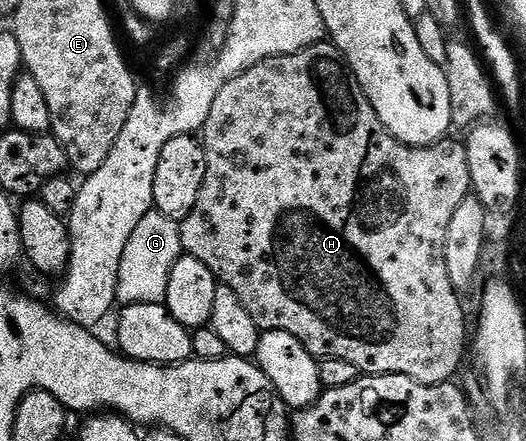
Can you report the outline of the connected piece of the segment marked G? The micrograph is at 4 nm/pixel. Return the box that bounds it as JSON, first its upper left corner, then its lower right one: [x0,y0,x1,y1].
[116,209,184,304]

